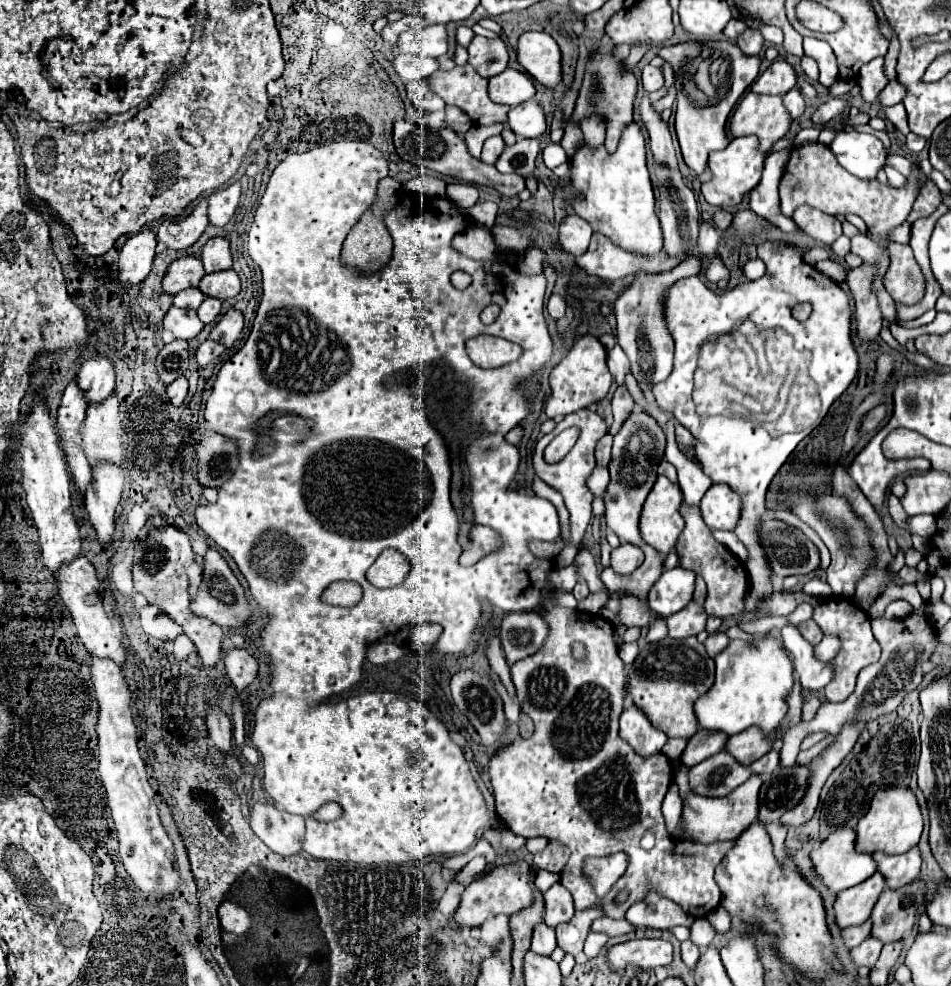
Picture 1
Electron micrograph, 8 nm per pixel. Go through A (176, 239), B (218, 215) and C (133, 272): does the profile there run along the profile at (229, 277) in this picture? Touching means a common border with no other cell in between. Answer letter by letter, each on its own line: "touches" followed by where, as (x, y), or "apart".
A: apart
B: apart
C: apart

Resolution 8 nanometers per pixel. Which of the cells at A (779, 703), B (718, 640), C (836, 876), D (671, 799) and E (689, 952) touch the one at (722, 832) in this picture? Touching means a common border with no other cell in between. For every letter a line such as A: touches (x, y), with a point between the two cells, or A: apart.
A: apart
B: apart
C: apart
D: touches (681, 798)
E: apart

